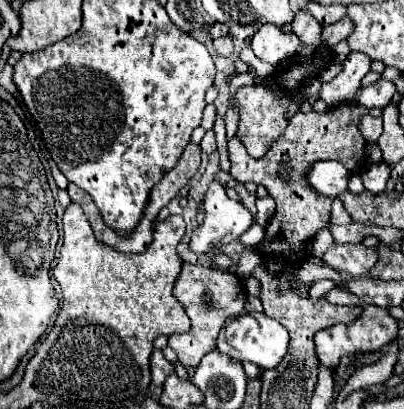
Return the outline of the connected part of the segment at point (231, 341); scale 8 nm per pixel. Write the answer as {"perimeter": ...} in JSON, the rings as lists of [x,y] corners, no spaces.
{"perimeter":[[[242,312],[240,316],[226,321],[217,338],[217,349],[226,352],[228,356],[234,356],[240,362],[250,360],[262,370],[266,370],[266,368],[276,368],[280,364],[280,360],[288,350],[288,340],[290,340],[288,330],[270,316],[262,312],[254,312],[254,314]]]}

